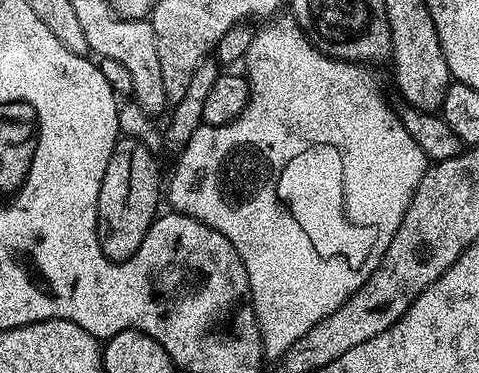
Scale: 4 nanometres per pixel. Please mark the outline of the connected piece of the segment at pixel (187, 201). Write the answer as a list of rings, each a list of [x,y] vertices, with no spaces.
[[[292,16],[281,17],[274,17],[268,24],[262,25],[265,26],[262,30],[258,29],[254,33],[251,48],[244,56],[244,73],[249,80],[249,103],[243,108],[241,115],[234,122],[222,126],[201,125],[195,136],[191,136],[191,140],[187,140],[185,146],[181,147],[176,155],[177,167],[174,168],[173,175],[167,178],[167,202],[169,198],[173,205],[170,207],[176,213],[186,214],[207,224],[207,228],[215,228],[215,232],[227,236],[227,240],[231,240],[231,248],[239,252],[239,260],[243,260],[243,268],[247,268],[249,297],[258,328],[261,329],[264,353],[269,356],[280,355],[291,344],[295,344],[295,340],[311,332],[311,328],[315,328],[319,320],[331,316],[331,312],[343,305],[369,279],[371,272],[375,272],[427,169],[423,148],[411,138],[410,132],[407,132],[398,118],[398,111],[385,103],[385,98],[377,87],[377,78],[369,71],[372,69],[360,62],[341,62],[338,58],[328,58],[310,44],[309,38]]]

